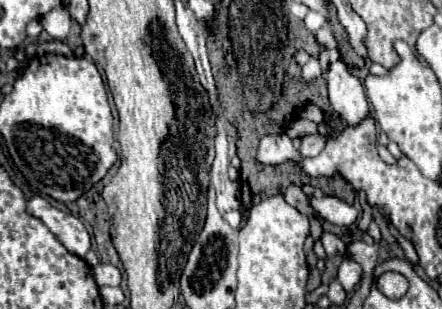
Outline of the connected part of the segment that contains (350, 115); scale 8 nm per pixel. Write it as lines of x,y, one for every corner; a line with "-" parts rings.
342,61
332,63
324,75
328,81
328,93
332,109
340,115
346,125
358,125
370,115
370,105
362,83
348,73

